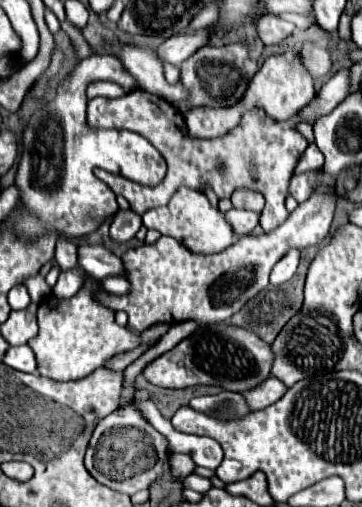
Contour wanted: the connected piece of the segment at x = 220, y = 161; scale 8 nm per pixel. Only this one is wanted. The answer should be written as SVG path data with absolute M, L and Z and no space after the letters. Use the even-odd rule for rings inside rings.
M134 89L118 99L94 97L88 101L88 123L102 129L128 129L146 137L168 163L168 173L162 183L172 183L172 187L186 185L196 191L212 187L218 199L226 199L236 189L262 191L266 205L260 215L260 225L268 233L286 221L288 211L284 207L286 185L294 175L296 163L308 141L298 133L296 125L302 123L302 113L286 119L274 121L260 107L246 111L238 127L228 131L224 137L216 139L194 139L190 137L182 113L174 109L164 97L156 97L144 89ZM216 165L224 165L224 173L216 171Z

